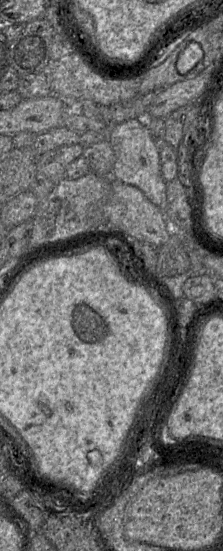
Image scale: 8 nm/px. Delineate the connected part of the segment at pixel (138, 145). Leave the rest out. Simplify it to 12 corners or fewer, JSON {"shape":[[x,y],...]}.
{"shape":[[147,121],[110,124],[110,178],[165,215],[167,182]]}

